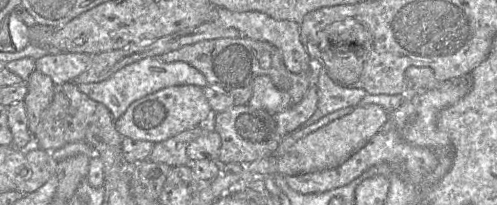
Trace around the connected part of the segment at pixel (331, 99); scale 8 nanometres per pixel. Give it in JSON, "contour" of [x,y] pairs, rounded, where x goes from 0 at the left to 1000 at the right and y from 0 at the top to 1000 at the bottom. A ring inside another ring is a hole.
{"contour":[[[630,312],[630,356],[642,483],[636,541],[618,600],[632,600],[682,532],[718,517],[738,459],[728,429],[676,405],[646,317]]]}

